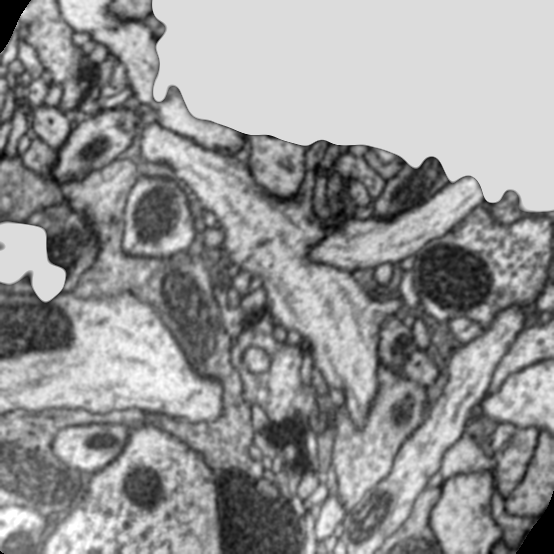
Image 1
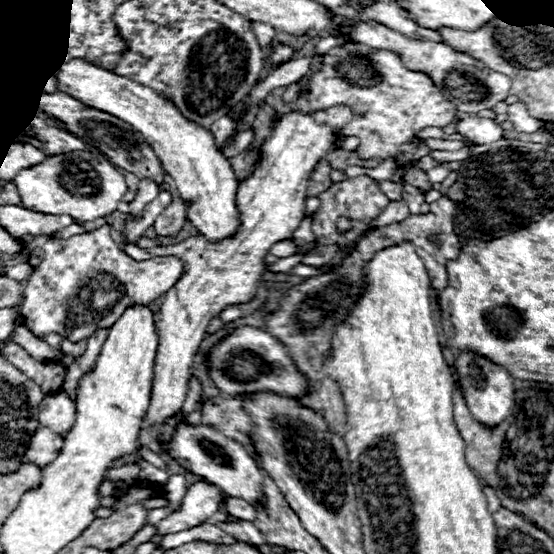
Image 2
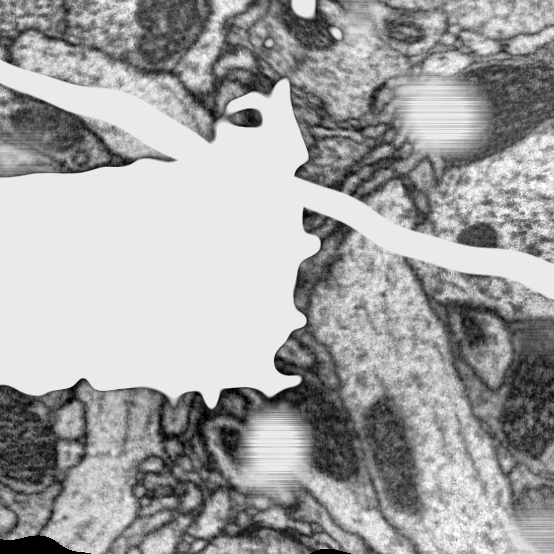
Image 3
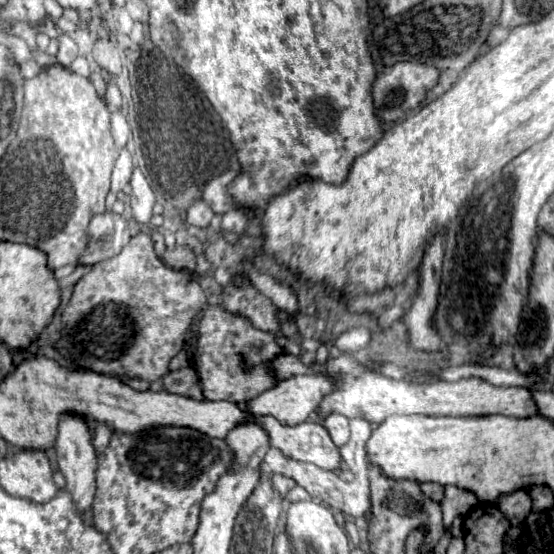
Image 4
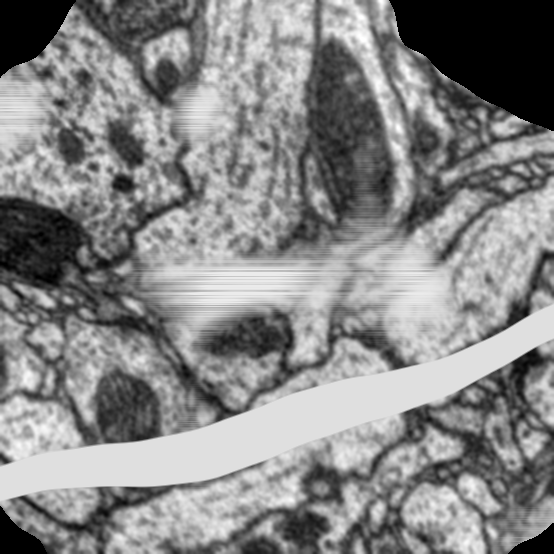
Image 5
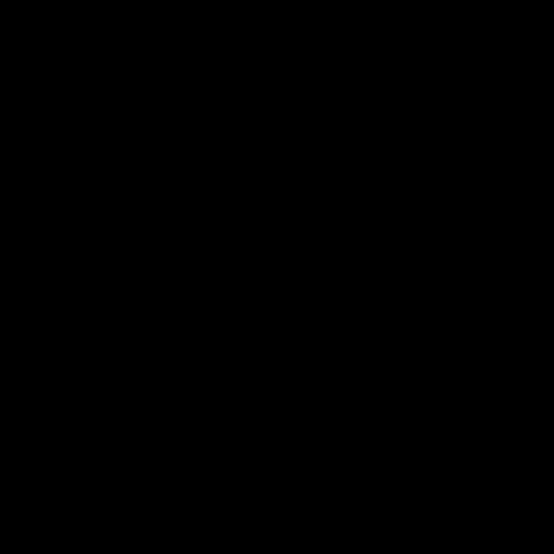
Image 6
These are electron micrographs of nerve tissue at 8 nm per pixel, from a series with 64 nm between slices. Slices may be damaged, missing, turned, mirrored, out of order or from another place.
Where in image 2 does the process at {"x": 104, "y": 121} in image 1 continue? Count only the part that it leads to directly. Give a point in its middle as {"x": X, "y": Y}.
{"x": 205, "y": 453}

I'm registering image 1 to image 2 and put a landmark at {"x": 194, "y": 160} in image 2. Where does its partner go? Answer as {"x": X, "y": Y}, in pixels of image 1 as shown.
{"x": 388, "y": 239}

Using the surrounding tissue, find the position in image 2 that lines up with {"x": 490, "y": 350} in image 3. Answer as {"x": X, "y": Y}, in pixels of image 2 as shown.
{"x": 492, "y": 407}

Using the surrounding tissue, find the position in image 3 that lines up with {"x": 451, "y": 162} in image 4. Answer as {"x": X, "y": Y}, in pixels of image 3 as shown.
{"x": 393, "y": 401}

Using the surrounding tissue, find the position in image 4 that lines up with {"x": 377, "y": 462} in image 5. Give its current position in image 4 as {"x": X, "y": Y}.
{"x": 302, "y": 465}

